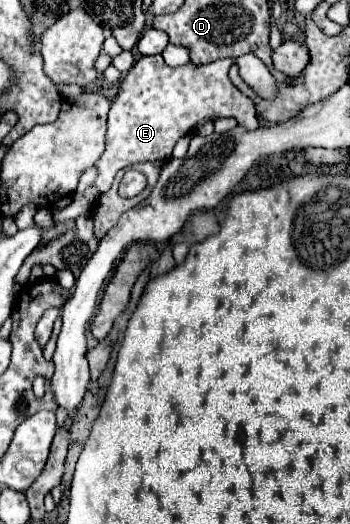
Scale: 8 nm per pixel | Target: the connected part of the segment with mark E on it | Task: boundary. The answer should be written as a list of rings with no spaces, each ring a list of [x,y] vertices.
[[[161,54],[143,56],[135,62],[123,78],[119,94],[109,110],[107,148],[95,164],[99,170],[95,180],[99,192],[107,192],[115,180],[115,174],[135,162],[169,158],[177,140],[189,134],[199,120],[231,116],[241,126],[255,130],[259,126],[255,102],[241,94],[241,90],[227,76],[233,62],[233,58],[223,58],[203,66],[187,64],[171,68],[165,64]]]

